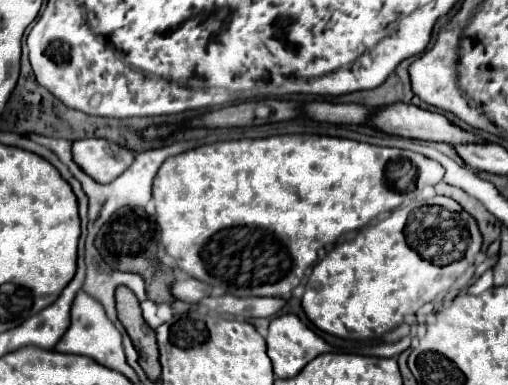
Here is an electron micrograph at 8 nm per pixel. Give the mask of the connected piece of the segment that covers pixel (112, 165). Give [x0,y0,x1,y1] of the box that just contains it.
[73,139,135,183]

